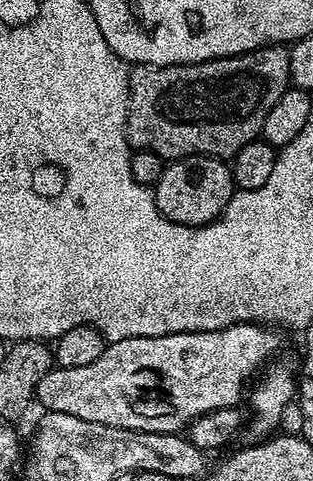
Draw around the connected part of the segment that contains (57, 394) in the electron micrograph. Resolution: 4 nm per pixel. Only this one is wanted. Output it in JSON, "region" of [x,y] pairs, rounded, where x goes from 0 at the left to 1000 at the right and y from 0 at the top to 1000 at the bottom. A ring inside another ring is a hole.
{"region":[[[789,672],[690,688],[358,709],[319,746],[268,763],[157,767],[128,788],[115,834],[150,859],[243,863],[281,879],[578,902],[626,869],[681,850],[757,844],[770,825],[776,832],[805,786],[898,721],[885,690],[850,672]]]}

